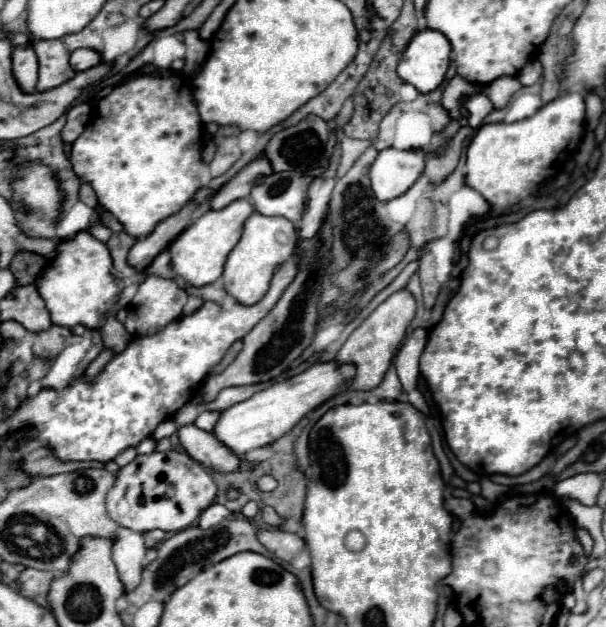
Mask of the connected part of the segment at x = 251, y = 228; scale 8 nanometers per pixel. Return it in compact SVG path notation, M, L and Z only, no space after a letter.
M254 212L246 222L244 222L244 232L240 242L232 248L228 254L226 266L224 266L224 290L240 304L244 306L254 306L258 304L264 294L270 288L270 280L276 274L278 266L284 264L296 248L296 228L292 222L274 218L274 216L262 216Z

